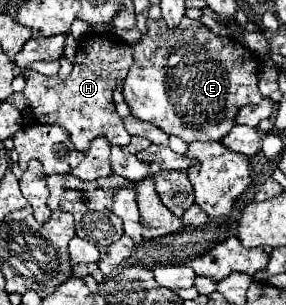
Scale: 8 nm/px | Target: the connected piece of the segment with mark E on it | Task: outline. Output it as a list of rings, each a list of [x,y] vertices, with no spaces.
[[[148,20],[148,32],[134,46],[134,64],[128,70],[122,92],[132,114],[144,122],[174,134],[184,142],[222,140],[236,124],[236,112],[244,104],[262,102],[258,90],[260,60],[252,50],[232,38],[216,36],[206,26],[168,30],[162,20]]]

